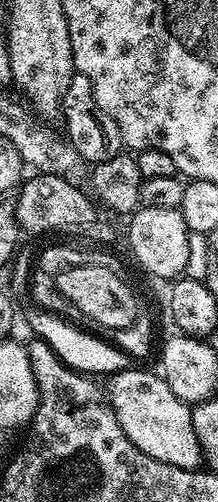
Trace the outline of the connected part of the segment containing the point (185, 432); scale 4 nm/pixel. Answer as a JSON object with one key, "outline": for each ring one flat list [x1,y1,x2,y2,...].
{"outline":[[129,369,117,371,107,381,106,403,132,444,142,449,142,453,178,469,195,471,201,466,200,442,194,433,192,407,172,392,163,377]]}

